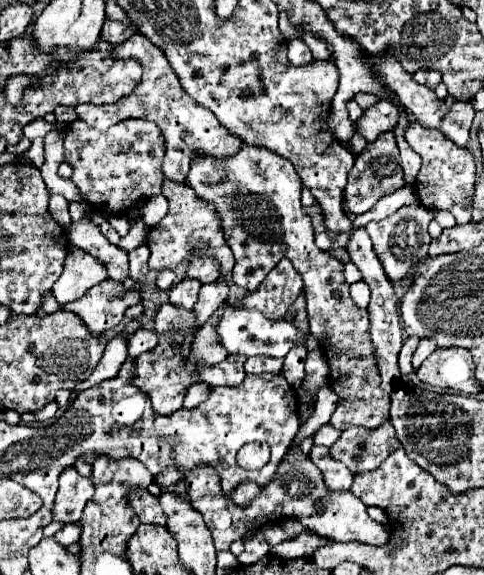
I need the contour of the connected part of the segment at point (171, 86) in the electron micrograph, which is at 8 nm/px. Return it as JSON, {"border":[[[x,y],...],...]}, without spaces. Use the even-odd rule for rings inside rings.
{"border":[[[141,33],[131,35],[125,43],[115,45],[115,57],[137,59],[143,65],[143,81],[135,87],[135,93],[131,93],[131,97],[125,97],[115,105],[101,105],[101,107],[87,105],[87,103],[77,105],[75,111],[79,119],[85,121],[89,127],[107,131],[111,125],[125,119],[147,119],[157,123],[167,143],[163,173],[167,179],[175,183],[187,183],[187,173],[195,155],[227,159],[241,149],[243,139],[239,135],[233,135],[225,125],[221,125],[209,109],[191,101],[191,97],[181,87],[179,77],[175,75],[171,65],[167,65],[167,57],[163,57],[163,51],[155,49],[155,45],[147,41],[147,37],[143,37]]]}

